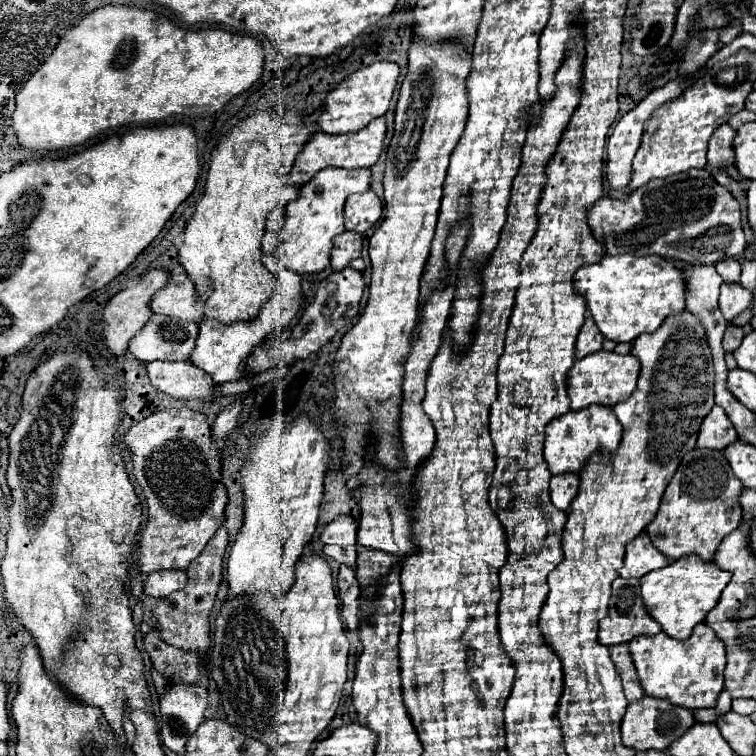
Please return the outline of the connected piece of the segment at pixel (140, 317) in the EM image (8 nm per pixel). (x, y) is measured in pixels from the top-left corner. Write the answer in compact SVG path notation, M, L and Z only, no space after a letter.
M149 270L135 286L121 290L119 294L115 294L107 302L107 306L103 308L103 314L101 314L101 330L99 330L99 334L101 334L101 340L103 340L105 348L111 352L111 356L123 356L127 352L129 340L145 326L145 322L153 314L151 308L147 306L151 296L159 288L163 288L167 284L167 280L169 280L169 272L165 272L165 270Z

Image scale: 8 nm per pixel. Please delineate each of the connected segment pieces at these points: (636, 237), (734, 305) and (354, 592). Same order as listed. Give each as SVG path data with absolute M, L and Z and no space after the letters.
M687 170L677 176L669 176L663 180L651 180L647 186L639 188L637 192L629 194L627 202L613 200L609 196L599 198L589 212L589 226L599 242L605 244L607 254L635 254L647 256L657 254L675 262L687 264L715 264L719 258L739 258L745 250L745 236L741 230L741 216L739 216L739 202L733 194L719 186L709 170Z
M721 284L721 296L719 296L719 308L725 316L725 320L735 318L739 312L749 308L753 302L753 294L745 290L741 284Z
M341 566L339 576L337 576L337 584L339 584L341 602L343 602L343 608L341 608L343 620L345 620L349 630L357 630L359 628L361 586L359 586L359 582L355 578L355 570L351 570L349 566Z

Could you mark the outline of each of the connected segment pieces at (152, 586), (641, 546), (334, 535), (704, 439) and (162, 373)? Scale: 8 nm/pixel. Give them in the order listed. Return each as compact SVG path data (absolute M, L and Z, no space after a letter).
M161 570L147 576L143 590L147 596L165 598L171 592L183 590L187 586L187 574L183 570Z
M643 532L633 542L627 544L625 562L617 570L621 578L641 578L651 570L663 568L669 564L669 558L665 558L649 540L649 536Z
M337 516L331 524L325 526L325 530L321 532L321 540L323 544L353 544L357 540L357 520L353 516Z
M713 406L713 410L705 416L701 424L697 446L711 448L711 450L725 450L725 446L733 444L735 440L737 440L737 432L731 420L727 418L725 410L719 406Z
M153 360L145 364L149 382L173 398L213 400L213 380L191 362Z

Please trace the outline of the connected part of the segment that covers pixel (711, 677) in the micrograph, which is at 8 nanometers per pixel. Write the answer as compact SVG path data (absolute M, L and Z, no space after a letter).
M707 624L695 626L687 640L673 640L665 632L629 642L629 652L635 662L639 682L647 696L667 698L675 706L713 708L723 690L725 646Z

